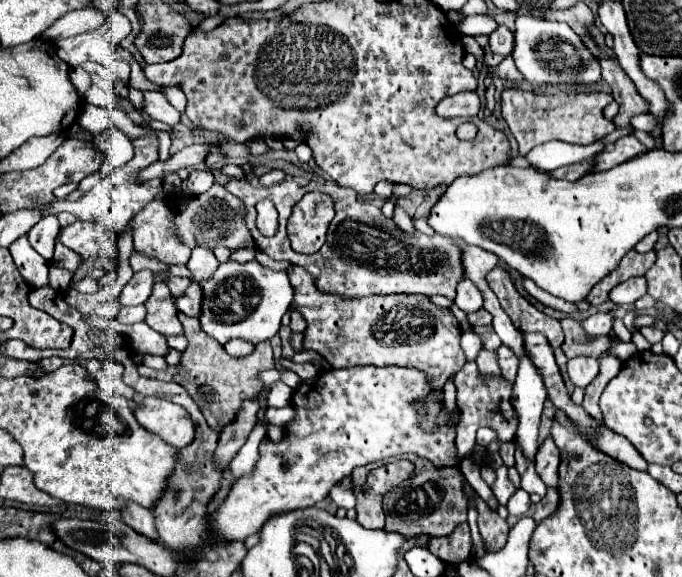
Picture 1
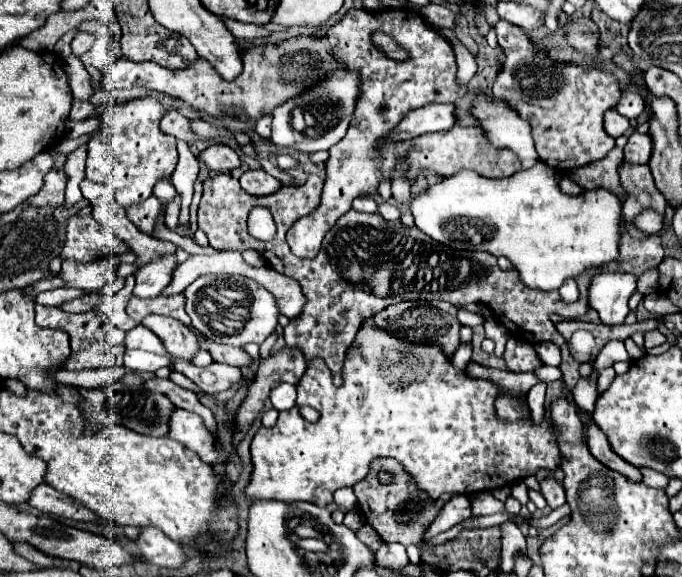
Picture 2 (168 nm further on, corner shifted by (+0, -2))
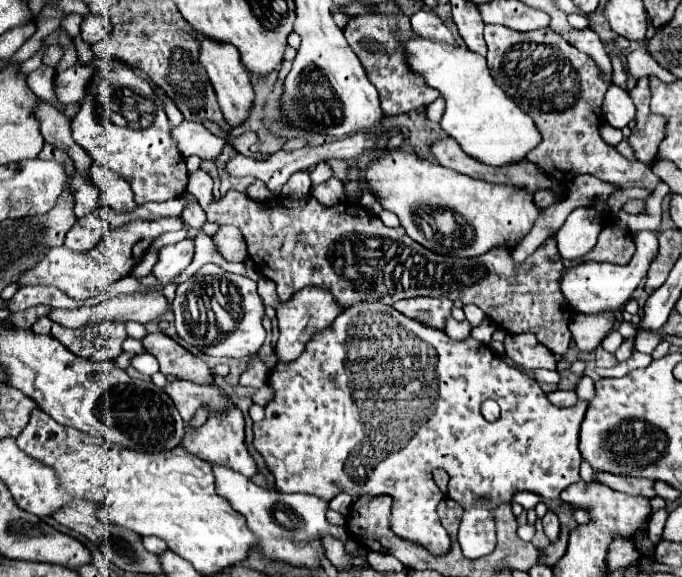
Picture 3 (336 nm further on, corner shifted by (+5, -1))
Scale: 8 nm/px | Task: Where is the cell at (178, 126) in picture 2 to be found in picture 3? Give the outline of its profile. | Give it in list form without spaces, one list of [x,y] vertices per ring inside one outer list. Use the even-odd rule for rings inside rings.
[[[183,119],[177,127],[171,127],[171,137],[183,157],[197,155],[201,159],[213,159],[221,153],[225,139],[207,131],[201,123]]]

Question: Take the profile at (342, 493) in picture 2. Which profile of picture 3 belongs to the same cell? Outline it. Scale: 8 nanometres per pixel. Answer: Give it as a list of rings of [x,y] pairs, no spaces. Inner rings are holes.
[[[339,493],[337,497],[333,497],[333,499],[329,501],[329,507],[335,509],[335,511],[339,511],[339,513],[347,513],[349,507],[351,507],[351,503],[353,503],[353,497],[351,497],[351,495]]]

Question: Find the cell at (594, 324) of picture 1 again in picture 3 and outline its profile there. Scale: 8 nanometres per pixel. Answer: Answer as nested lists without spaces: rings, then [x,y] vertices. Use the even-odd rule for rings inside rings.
[[[653,231],[637,233],[635,243],[637,243],[637,251],[625,267],[611,265],[611,263],[591,263],[591,261],[587,261],[587,263],[581,263],[581,265],[569,269],[563,275],[561,291],[575,311],[587,313],[587,315],[597,315],[597,313],[619,313],[623,309],[623,305],[631,299],[633,291],[645,279],[647,269],[649,269],[653,257],[657,255],[657,235]]]

